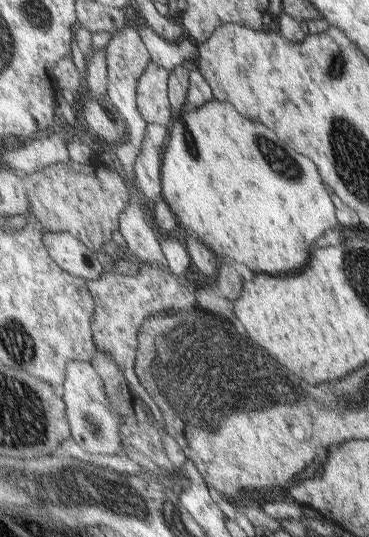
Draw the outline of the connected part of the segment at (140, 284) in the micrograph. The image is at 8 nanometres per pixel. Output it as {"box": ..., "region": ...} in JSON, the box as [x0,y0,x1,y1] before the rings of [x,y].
{"box":[86,263,198,432],"region":[[[140,263],[136,275],[105,272],[100,279],[86,281],[86,285],[96,304],[96,315],[94,323],[91,324],[95,346],[99,351],[108,353],[116,360],[133,390],[149,406],[155,419],[164,429],[163,431],[168,432],[161,409],[157,408],[158,404],[150,394],[147,394],[148,390],[141,386],[137,372],[135,372],[135,360],[137,360],[137,348],[139,348],[137,337],[149,317],[171,314],[198,306],[193,287],[176,276],[168,264],[161,266],[151,263]]]}

